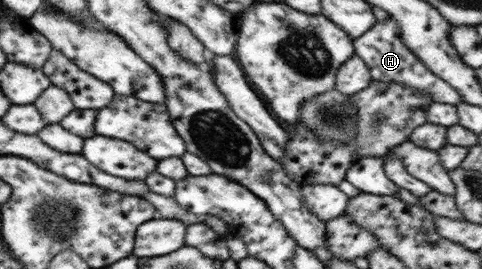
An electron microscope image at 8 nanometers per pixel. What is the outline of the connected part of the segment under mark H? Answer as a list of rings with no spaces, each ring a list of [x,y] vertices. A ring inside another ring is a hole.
[[[389,17],[383,22],[375,23],[365,35],[353,40],[354,54],[358,55],[367,65],[372,81],[391,83],[395,82],[432,97],[433,102],[457,105],[462,101],[460,93],[453,89],[446,81],[437,77],[420,61],[420,59],[403,44],[399,26]]]

